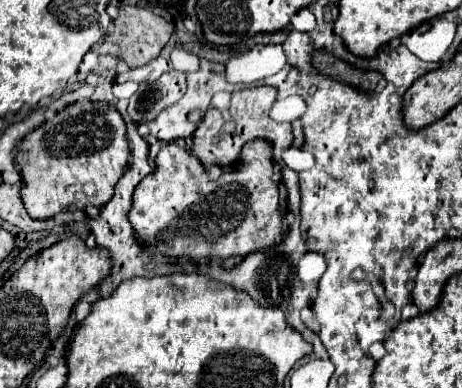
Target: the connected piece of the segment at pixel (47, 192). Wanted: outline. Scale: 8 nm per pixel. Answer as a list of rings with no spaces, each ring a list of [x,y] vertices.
[[[88,102],[88,104],[70,104],[62,112],[40,124],[32,130],[20,144],[20,152],[16,154],[16,162],[22,166],[22,202],[32,218],[50,218],[64,210],[84,210],[86,206],[102,206],[118,184],[120,176],[128,166],[128,140],[126,140],[126,124],[120,112],[104,102]]]

